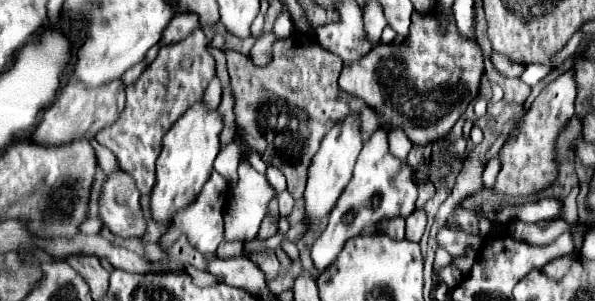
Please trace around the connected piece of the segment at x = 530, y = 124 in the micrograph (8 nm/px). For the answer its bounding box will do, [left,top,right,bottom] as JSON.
[495,69,579,195]

